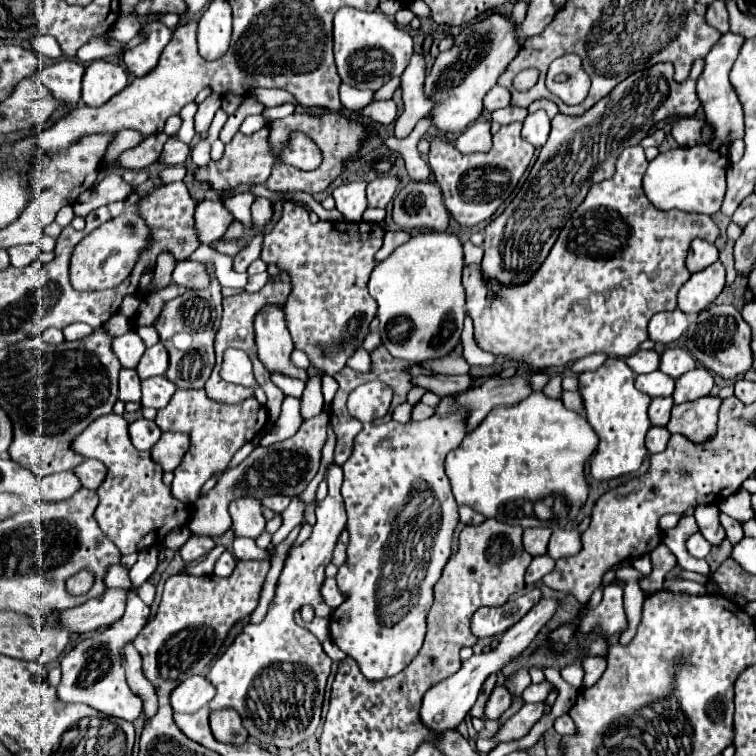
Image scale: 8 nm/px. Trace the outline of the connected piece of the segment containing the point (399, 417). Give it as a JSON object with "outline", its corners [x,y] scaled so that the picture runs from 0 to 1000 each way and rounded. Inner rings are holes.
{"outline":[[[540,533],[526,536],[526,538],[521,541],[521,554],[524,554],[526,560],[542,560],[542,557],[545,557],[545,536],[540,536]]]}

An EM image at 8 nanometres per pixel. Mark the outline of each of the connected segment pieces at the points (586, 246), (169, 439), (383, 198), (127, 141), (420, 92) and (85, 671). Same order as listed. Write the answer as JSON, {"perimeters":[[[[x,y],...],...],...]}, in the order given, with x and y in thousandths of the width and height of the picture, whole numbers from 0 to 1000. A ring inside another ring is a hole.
{"perimeters":[[[[847,192],[831,194],[815,213],[810,237],[780,247],[775,263],[746,298],[735,324],[722,340],[709,364],[685,380],[661,380],[659,374],[640,374],[632,356],[614,353],[616,411],[627,425],[630,454],[651,467],[675,472],[683,480],[696,480],[704,488],[746,485],[780,467],[802,467],[807,472],[833,472],[854,451],[854,430],[862,417],[894,409],[897,382],[910,372],[907,335],[913,319],[926,313],[944,321],[952,303],[939,284],[907,279],[868,276],[849,250],[857,210]],[[796,329],[823,329],[812,340],[799,343]]],[[[214,573],[212,583],[201,591],[201,607],[214,615],[217,623],[230,623],[249,591],[251,581],[246,573]]],[[[503,231],[495,239],[487,242],[484,247],[484,263],[487,263],[487,274],[511,274],[526,247],[526,237],[521,231]]],[[[161,171],[161,173],[156,173],[153,184],[151,184],[148,192],[143,194],[143,202],[140,202],[140,208],[138,208],[138,216],[146,218],[161,200],[180,194],[180,192],[185,192],[188,187],[190,187],[188,176],[183,176],[183,173],[177,173],[177,171]]],[[[546,70],[534,99],[532,99],[532,134],[534,147],[524,157],[521,179],[526,184],[540,181],[540,176],[548,171],[548,165],[569,149],[571,142],[577,142],[574,134],[569,134],[561,123],[561,104],[563,104],[563,79],[560,71]]],[[[172,782],[169,784],[169,800],[167,800],[167,811],[164,816],[151,824],[146,832],[138,832],[132,837],[119,837],[124,843],[116,843],[111,848],[106,848],[98,858],[93,858],[85,872],[82,872],[82,901],[77,906],[77,922],[87,930],[111,930],[138,946],[146,946],[146,948],[159,948],[164,954],[180,954],[183,946],[188,943],[188,927],[183,919],[177,919],[167,903],[167,896],[164,896],[164,866],[161,866],[161,858],[167,853],[169,845],[175,845],[172,840],[183,840],[183,835],[193,827],[196,821],[196,813],[198,813],[198,803],[189,795],[185,795],[185,790],[180,787],[180,782]]]]}

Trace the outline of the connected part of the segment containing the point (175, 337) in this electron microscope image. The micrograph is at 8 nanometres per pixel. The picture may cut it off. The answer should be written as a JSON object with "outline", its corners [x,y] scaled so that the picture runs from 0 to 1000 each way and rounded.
{"outline":[[[280,369],[280,377],[270,385],[246,385],[238,393],[220,398],[212,419],[204,425],[204,435],[225,470],[225,485],[220,499],[238,515],[265,515],[275,504],[283,485],[283,443],[291,433],[294,390],[291,374]]]}

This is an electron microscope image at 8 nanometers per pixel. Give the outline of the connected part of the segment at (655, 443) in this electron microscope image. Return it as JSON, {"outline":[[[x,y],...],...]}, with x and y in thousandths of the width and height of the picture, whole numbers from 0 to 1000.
{"outline":[[[860,565],[854,575],[854,594],[865,602],[881,594],[881,586],[886,581],[886,573],[881,565]]]}

